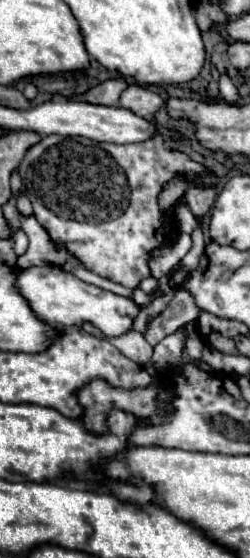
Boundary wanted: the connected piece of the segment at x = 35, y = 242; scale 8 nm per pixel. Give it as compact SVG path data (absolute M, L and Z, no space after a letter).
M21 217L21 227L29 237L29 249L23 257L17 259L19 269L27 269L33 265L57 265L63 267L65 271L71 271L73 275L77 275L79 279L83 279L85 283L91 283L95 287L103 287L105 291L111 291L115 295L127 295L129 299L133 299L133 289L123 287L119 283L113 283L109 279L103 279L91 271L87 271L67 249L63 247L55 247L47 235L47 231L37 223L37 219L31 217Z

